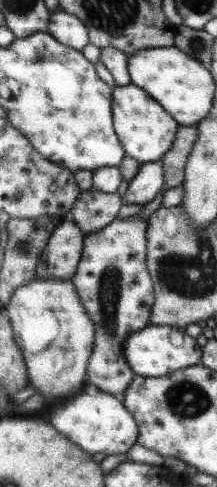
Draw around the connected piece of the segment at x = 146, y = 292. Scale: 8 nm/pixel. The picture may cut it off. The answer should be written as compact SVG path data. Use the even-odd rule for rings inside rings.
M138 216L115 218L96 232L88 233L83 238L83 249L76 270L70 277L81 300L82 308L94 325L92 352L86 365L87 381L85 385L94 385L96 389L121 397L125 388L133 379L134 373L124 362L122 345L129 333L139 331L150 324L151 306L154 293L152 281L145 263L147 222Z

